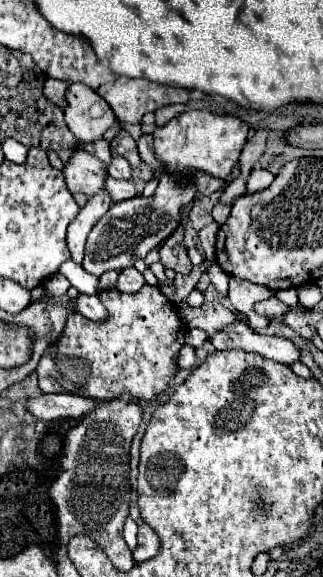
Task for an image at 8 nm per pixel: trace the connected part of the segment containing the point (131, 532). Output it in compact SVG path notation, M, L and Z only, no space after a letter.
M128 517L123 528L123 537L131 551L137 547L137 533L138 525Z

